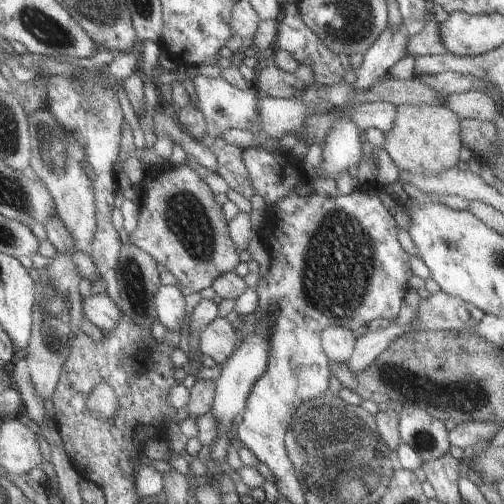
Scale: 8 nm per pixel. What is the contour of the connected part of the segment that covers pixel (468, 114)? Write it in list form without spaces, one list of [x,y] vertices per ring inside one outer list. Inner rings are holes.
[[[479,90],[446,94],[443,106],[454,112],[459,119],[487,120],[487,122],[493,122],[497,110],[502,109],[489,94]]]

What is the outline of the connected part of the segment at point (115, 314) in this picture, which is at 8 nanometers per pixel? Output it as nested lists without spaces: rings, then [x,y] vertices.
[[[104,293],[92,294],[82,298],[80,302],[83,318],[87,318],[93,326],[97,326],[104,333],[109,332],[117,320],[123,316],[123,312]]]

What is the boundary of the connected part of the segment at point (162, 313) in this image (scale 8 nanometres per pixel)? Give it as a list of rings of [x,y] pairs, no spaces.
[[[159,285],[153,292],[153,306],[157,320],[165,330],[179,332],[186,315],[183,295],[175,285]]]

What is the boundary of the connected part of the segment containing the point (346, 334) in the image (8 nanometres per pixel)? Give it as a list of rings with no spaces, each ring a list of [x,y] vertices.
[[[327,326],[320,332],[320,344],[324,355],[332,364],[347,362],[353,352],[356,333],[348,326]]]

